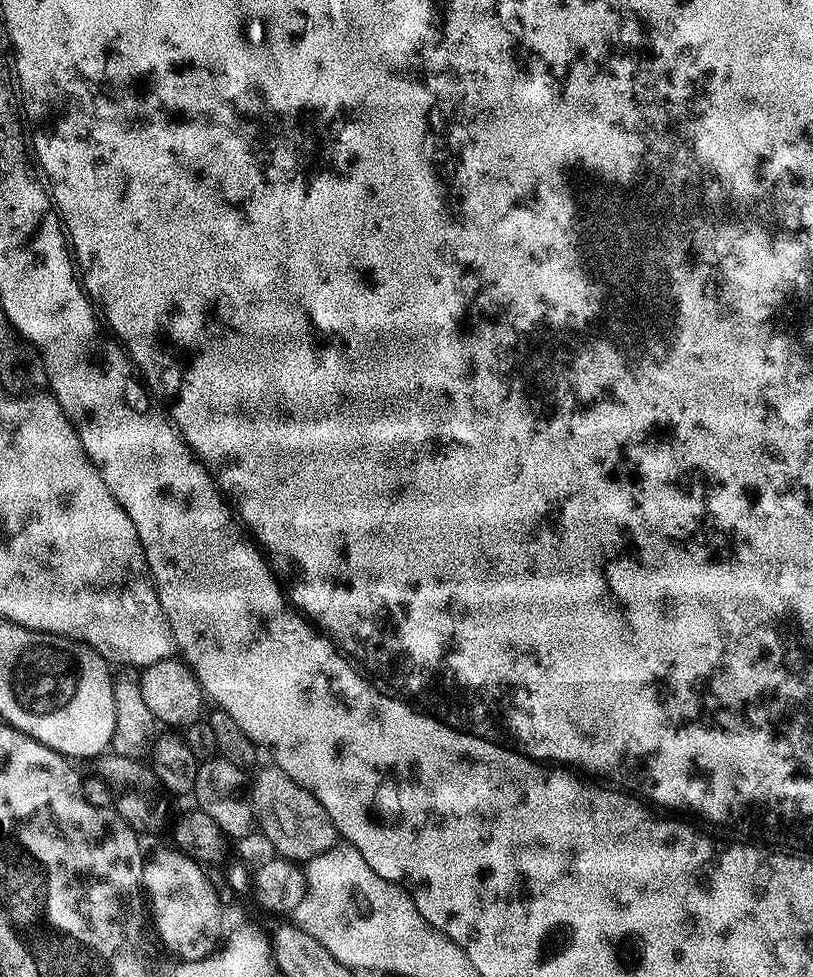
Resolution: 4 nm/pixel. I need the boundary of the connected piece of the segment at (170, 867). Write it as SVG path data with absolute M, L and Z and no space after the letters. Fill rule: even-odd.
M175 850L156 852L153 856L151 853L144 861L142 888L157 937L176 936L176 944L171 944L167 951L177 956L177 961L205 960L220 947L225 931L224 920L220 917L222 901L207 880L205 869L192 857ZM180 936L184 936L184 944L180 944Z

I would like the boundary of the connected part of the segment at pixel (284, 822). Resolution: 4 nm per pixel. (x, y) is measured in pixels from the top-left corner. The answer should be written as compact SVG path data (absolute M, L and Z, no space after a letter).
M261 767L250 784L252 808L256 811L255 823L264 831L264 836L276 847L277 857L293 862L307 862L318 854L330 850L338 842L338 833L330 814L318 802L310 790L298 786L281 768Z

